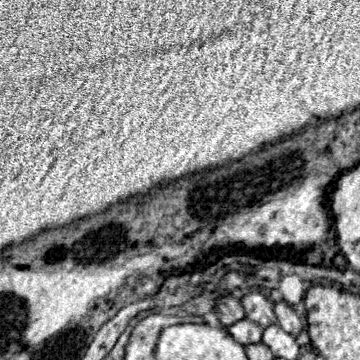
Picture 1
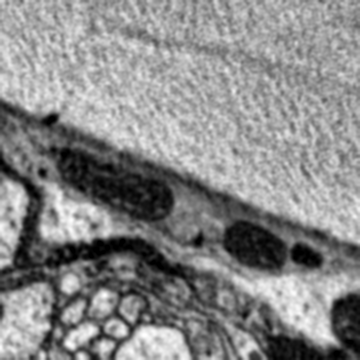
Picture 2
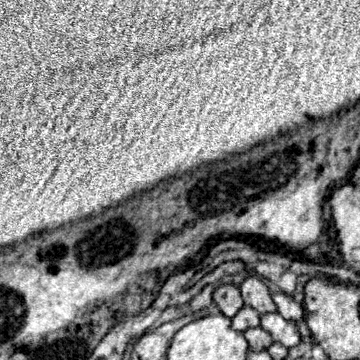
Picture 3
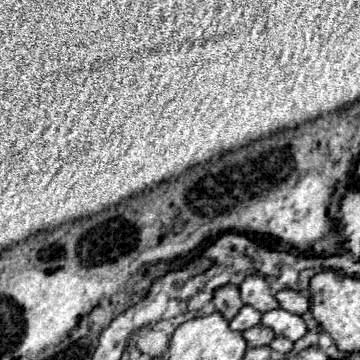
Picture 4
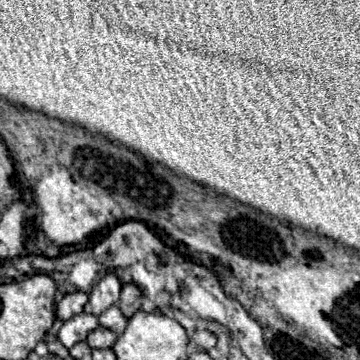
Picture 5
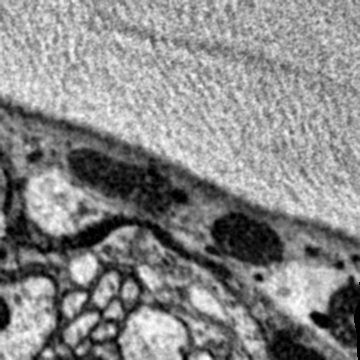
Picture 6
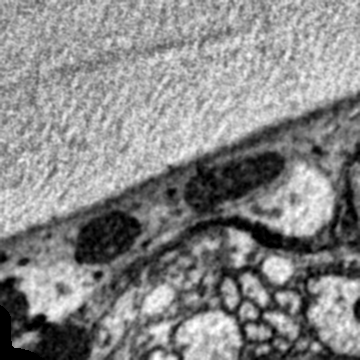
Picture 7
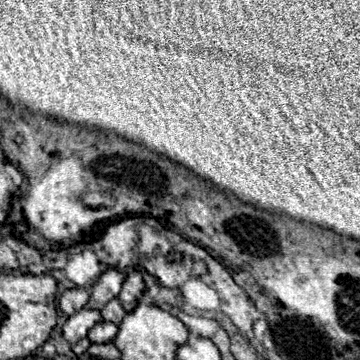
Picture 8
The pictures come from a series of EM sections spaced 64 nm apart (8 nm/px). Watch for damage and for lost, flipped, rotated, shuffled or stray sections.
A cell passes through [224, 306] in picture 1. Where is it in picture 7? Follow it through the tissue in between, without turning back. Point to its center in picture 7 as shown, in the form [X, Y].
[230, 296]

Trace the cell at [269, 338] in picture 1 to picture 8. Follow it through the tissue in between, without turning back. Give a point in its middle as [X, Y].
[78, 327]

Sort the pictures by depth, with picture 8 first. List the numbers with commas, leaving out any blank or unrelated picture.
8, 7, 6, 5, 4, 3, 2, 1

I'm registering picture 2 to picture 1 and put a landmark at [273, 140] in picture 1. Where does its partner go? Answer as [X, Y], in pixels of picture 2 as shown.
[89, 140]

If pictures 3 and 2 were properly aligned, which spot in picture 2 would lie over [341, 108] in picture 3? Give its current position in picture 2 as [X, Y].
[19, 109]

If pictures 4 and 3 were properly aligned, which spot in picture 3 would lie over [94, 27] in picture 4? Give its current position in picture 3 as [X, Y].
[97, 27]

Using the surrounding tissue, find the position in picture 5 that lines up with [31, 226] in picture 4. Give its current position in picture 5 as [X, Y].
[331, 232]

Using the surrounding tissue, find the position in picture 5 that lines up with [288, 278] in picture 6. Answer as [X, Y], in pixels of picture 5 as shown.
[291, 279]

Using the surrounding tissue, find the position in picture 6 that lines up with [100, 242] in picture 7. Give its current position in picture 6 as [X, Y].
[254, 242]

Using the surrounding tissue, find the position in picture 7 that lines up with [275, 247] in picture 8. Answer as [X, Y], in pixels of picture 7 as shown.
[84, 249]

